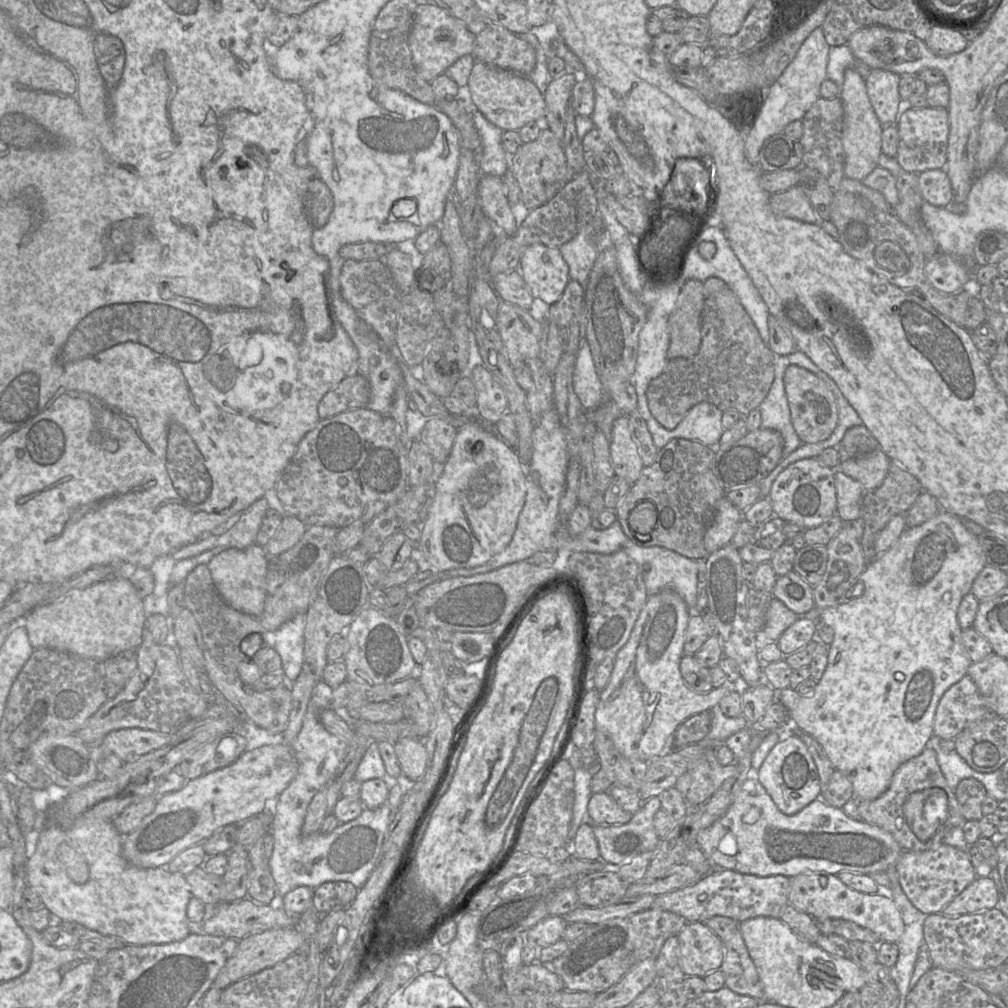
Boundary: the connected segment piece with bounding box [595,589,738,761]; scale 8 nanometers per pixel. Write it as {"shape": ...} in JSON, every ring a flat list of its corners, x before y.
{"shape":[[665,589,648,596,629,640,615,656,610,680,600,692,595,723,596,729,607,735,616,749,625,757,644,761,658,757,664,751,668,740,674,738,674,733,681,723,702,711,711,711,718,706,723,697,738,689,736,683,727,681,721,687,712,689,707,694,699,694,686,685,680,673,680,663,683,657,685,631,689,618,687,604,675,591]]}

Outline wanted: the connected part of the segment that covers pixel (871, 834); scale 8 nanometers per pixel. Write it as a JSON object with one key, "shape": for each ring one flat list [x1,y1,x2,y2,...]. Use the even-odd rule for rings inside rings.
{"shape":[[747,779,734,795,727,812,698,834,697,847,717,869,728,869,758,877,782,875,789,878,814,872,832,875,841,872,886,872,890,867,895,867,903,853,889,832,864,821,852,819,841,808,830,806,821,799,816,799,796,814,784,814,757,779],[753,809,759,809,759,818,754,823,745,822,745,815]]}

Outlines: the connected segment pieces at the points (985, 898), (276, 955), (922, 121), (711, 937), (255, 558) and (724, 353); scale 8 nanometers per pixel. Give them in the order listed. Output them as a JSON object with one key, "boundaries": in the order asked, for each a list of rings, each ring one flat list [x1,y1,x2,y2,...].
{"boundaries":[[[977,877,941,910,945,917,958,917,997,907,1000,894,989,877]],[[296,927,273,928,248,935,239,940,237,950,216,977,213,987,224,989,263,969,274,966,299,950,302,937]],[[903,107,897,118,899,133,896,160,905,172,920,173,930,169,945,169,949,136,947,108]],[[688,922,677,937,679,966,686,977,704,977,721,967,724,944,703,922]],[[254,543,245,549,226,549,213,557,207,566,222,599,233,609,258,617,264,610,268,564,269,556,264,547]],[[710,277,703,282,704,307,701,314,701,344,696,355,667,361,663,372,650,381,646,390,648,408,664,428,674,429,686,413,700,402,715,405,721,411,736,410,746,415,757,409,767,396,775,377,776,355,762,339,757,327,734,291,720,278]]]}

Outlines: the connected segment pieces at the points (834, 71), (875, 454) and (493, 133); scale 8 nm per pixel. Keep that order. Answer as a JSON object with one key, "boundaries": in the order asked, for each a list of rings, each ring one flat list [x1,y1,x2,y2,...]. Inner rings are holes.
{"boundaries":[[[847,44,830,46,826,75,827,79,836,83,840,93,845,80,844,73,847,68,856,70,864,79,867,78,871,71,867,64,854,57]],[[877,449,841,462,838,470,860,482,868,492,883,483,889,466,889,457,881,449]],[[470,104,470,107,476,129,481,137,483,144,482,157,479,163,480,172,482,175,503,176,507,171,509,171,509,157,513,155,507,154,502,147,501,140,504,131,489,122,476,106]]]}

